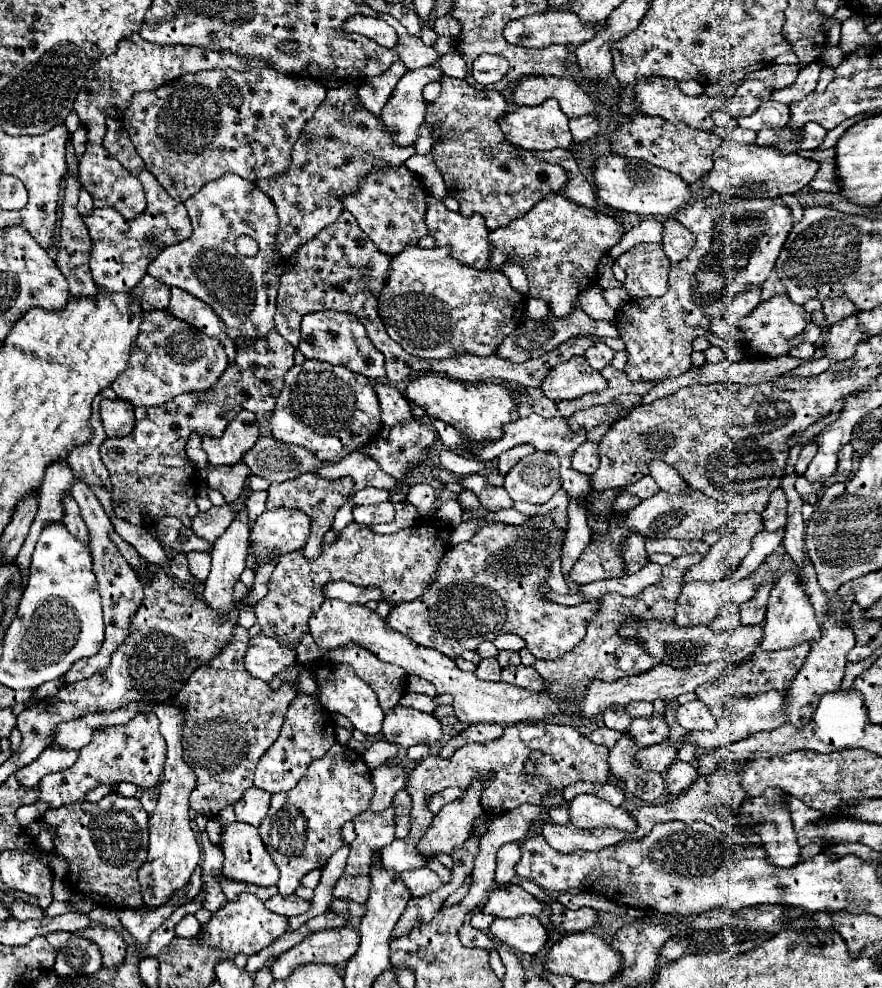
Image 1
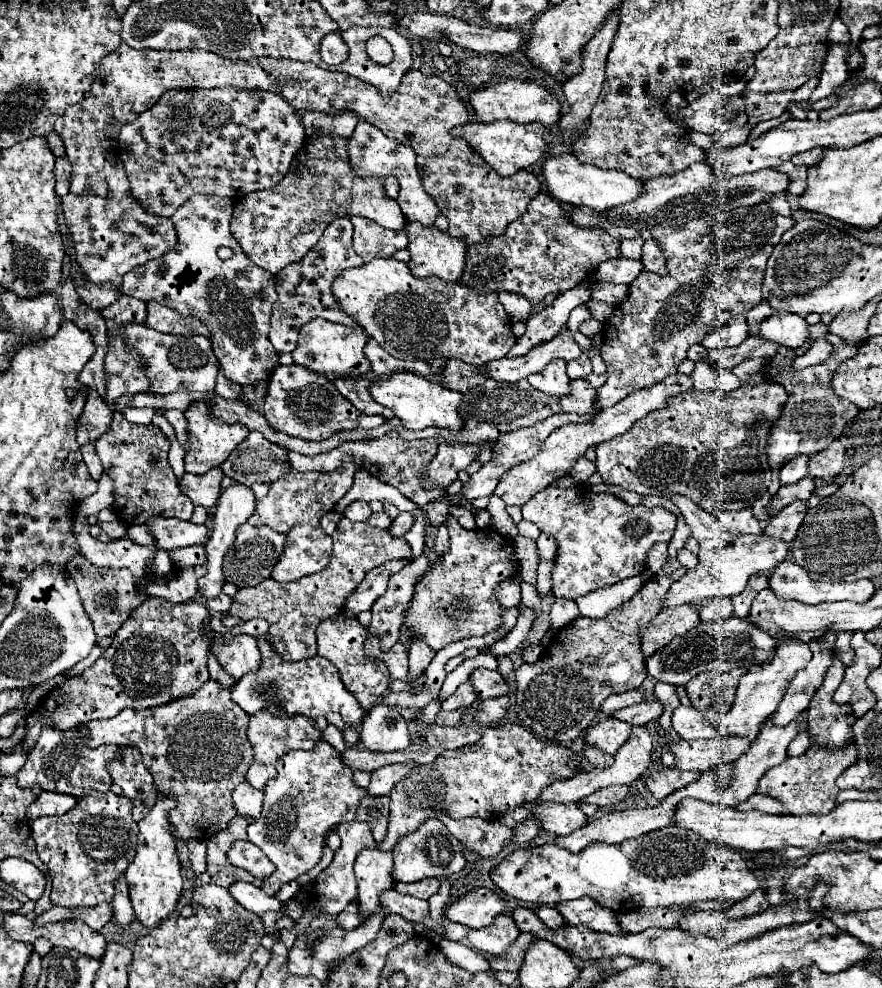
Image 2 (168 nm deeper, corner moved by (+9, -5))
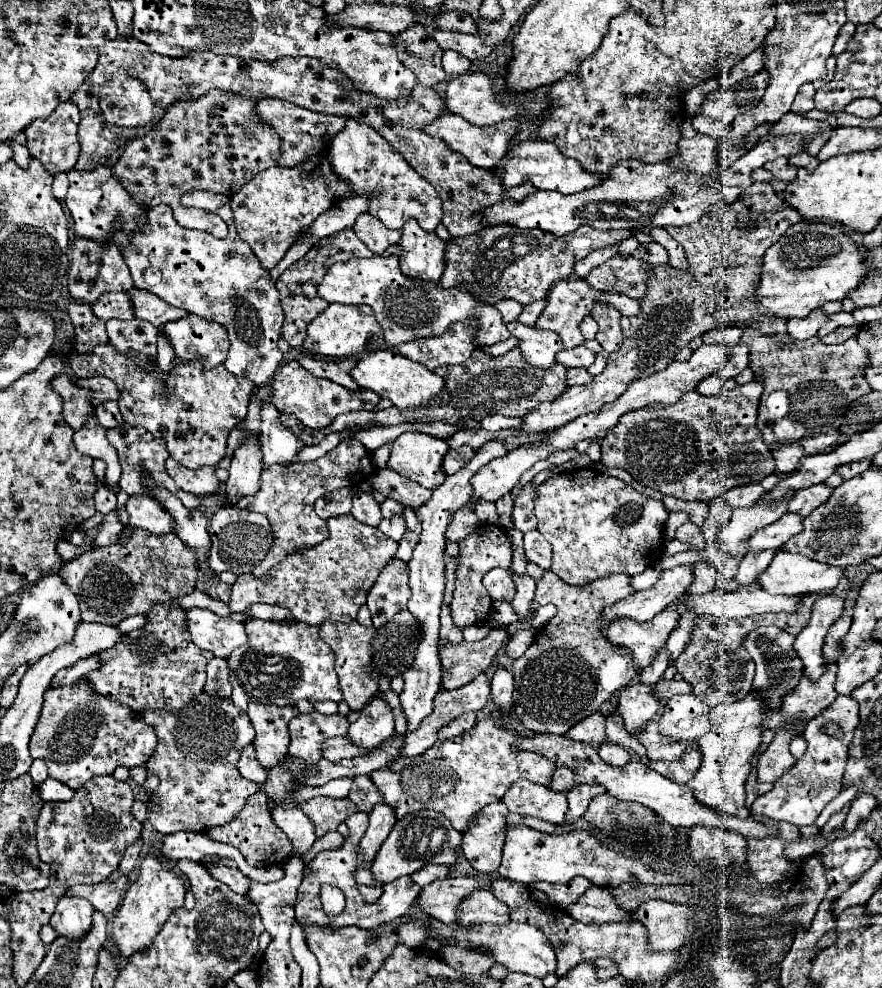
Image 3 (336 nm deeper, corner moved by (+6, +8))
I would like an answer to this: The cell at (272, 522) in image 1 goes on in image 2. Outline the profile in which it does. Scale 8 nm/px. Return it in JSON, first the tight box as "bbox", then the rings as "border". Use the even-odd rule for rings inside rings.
{"bbox":[223,524,287,588],"border":[[[243,524],[237,530],[237,540],[235,540],[235,546],[231,548],[231,554],[227,554],[227,558],[223,560],[225,580],[233,582],[239,588],[255,586],[259,582],[263,582],[265,578],[271,576],[271,570],[279,562],[279,558],[285,550],[285,544],[287,544],[287,534],[275,532],[271,528],[255,528],[251,524]]]}

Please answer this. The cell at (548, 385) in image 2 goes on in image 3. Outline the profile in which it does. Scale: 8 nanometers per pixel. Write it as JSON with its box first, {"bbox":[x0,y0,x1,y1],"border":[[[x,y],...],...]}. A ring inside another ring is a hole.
{"bbox":[508,321,564,369],"border":[[[520,321],[508,323],[508,331],[520,341],[520,351],[524,359],[534,367],[548,369],[556,363],[556,353],[564,347],[556,333],[542,331],[538,327],[528,327]]]}

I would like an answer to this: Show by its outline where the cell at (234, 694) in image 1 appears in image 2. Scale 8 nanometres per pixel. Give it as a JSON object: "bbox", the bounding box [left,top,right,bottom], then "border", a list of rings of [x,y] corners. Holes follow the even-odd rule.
{"bbox":[87,680,255,840],"border":[[[209,680],[195,694],[171,700],[163,706],[147,710],[121,710],[115,718],[103,722],[87,722],[87,746],[129,744],[141,750],[143,764],[151,770],[159,792],[177,798],[177,808],[169,820],[173,832],[183,840],[209,840],[219,830],[227,828],[235,818],[231,792],[245,780],[245,774],[255,758],[247,738],[249,714],[231,698],[233,686],[223,686]]]}

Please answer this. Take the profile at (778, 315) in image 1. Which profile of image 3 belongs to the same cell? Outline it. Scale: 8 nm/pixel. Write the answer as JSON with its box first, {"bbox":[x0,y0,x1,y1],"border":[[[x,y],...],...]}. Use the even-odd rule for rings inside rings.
{"bbox":[788,309,828,339],"border":[[[816,309],[814,313],[810,313],[804,319],[788,321],[788,333],[794,339],[810,339],[810,337],[816,337],[816,333],[820,331],[820,327],[826,321],[828,321],[828,315],[822,309]]]}

